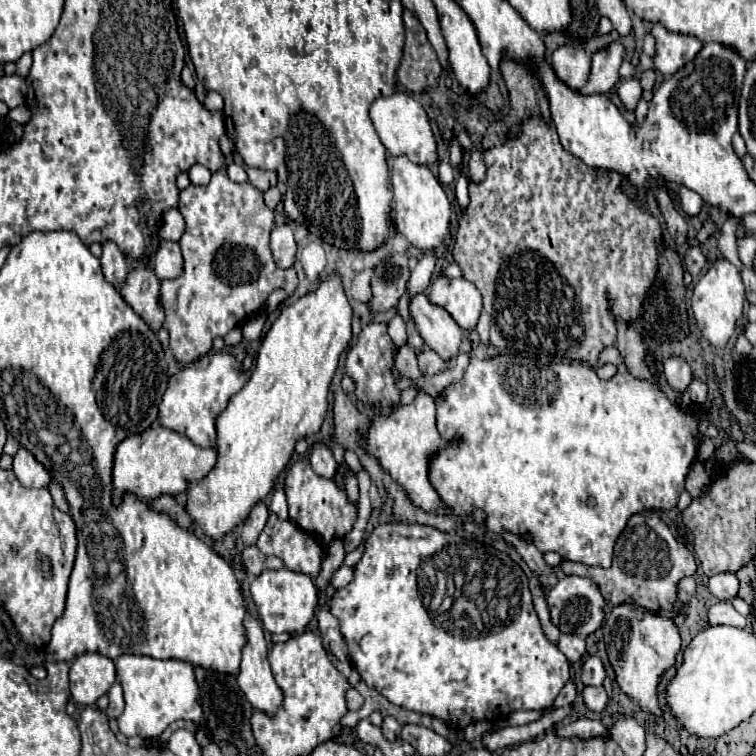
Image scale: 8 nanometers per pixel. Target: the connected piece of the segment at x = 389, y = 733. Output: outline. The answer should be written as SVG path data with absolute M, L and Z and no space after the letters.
M386 716L384 718L384 722L382 722L382 734L384 734L384 738L386 740L390 740L390 742L394 742L394 740L398 740L398 736L400 736L400 730L402 730L402 726L392 718L392 716Z

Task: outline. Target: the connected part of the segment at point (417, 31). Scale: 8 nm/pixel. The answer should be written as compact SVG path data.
M404 10L404 28L406 28L406 44L402 62L398 66L398 82L410 92L422 92L426 88L436 88L442 66L432 44L426 38L426 30L420 20Z

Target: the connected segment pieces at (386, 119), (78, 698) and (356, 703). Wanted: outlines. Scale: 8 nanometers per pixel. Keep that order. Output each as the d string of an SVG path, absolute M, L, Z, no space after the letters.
M394 92L392 96L384 96L374 100L370 106L370 118L372 124L386 146L386 150L392 156L408 156L410 162L414 164L430 164L436 162L436 138L434 132L428 124L428 116L424 108L406 92Z
M82 654L70 666L70 696L76 704L94 706L116 680L114 662L100 654Z
M350 688L350 690L346 692L346 702L348 702L348 710L360 710L362 704L364 704L364 698L360 696L358 690Z

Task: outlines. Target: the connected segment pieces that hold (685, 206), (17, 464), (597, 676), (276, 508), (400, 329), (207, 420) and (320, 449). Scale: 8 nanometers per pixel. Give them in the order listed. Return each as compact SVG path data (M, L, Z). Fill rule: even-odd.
M680 188L680 206L688 216L698 216L702 212L702 204L704 202L696 192L688 188Z
M20 448L16 452L12 470L14 470L18 482L26 488L44 488L50 482L50 474L46 472L46 468L42 464L38 464L36 458L30 452L26 452L24 448Z
M588 656L580 670L580 682L584 686L602 686L604 678L606 678L606 672L604 672L602 660L598 656Z
M276 490L276 492L272 494L272 500L270 500L270 512L274 512L280 520L286 520L286 518L288 518L288 506L286 506L284 490Z
M396 314L390 322L388 322L388 334L392 338L392 342L400 348L406 344L406 324L404 320L400 318L400 314Z
M208 352L206 356L198 358L188 368L180 370L176 376L170 378L168 390L160 404L158 422L166 428L172 428L188 436L194 444L202 448L214 448L218 412L226 408L234 392L240 392L246 386L246 378L242 378L240 368L242 362L228 352ZM198 366L206 366L206 368L198 368Z
M314 444L310 448L308 460L310 460L310 464L312 464L312 468L314 468L314 472L318 476L334 478L334 474L336 474L336 460L332 456L332 450L326 444Z

